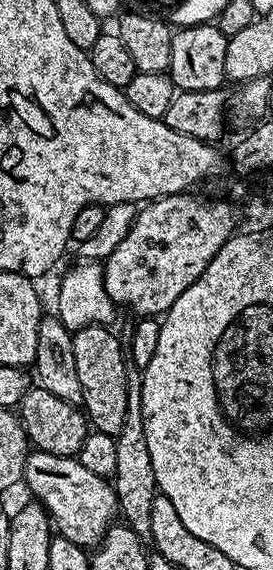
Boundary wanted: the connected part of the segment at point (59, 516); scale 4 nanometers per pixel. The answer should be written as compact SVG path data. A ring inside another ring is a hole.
M36 449L30 450L29 456L25 458L25 478L24 486L29 486L29 491L34 500L44 507L48 513L52 526L56 534L62 539L71 541L75 545L86 549L96 548L101 538L106 535L109 528L114 526L118 518L119 510L117 505L114 484L109 479L95 477L95 473L90 473L78 459L72 455L56 455Z

